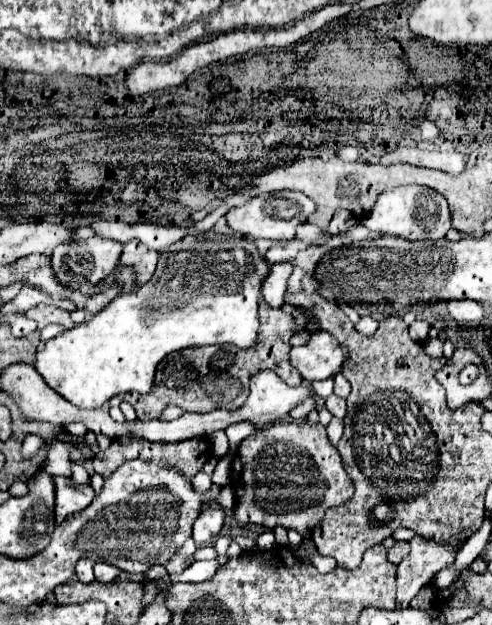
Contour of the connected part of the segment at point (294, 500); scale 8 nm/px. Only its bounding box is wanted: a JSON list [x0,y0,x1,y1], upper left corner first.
[231,420,353,534]

